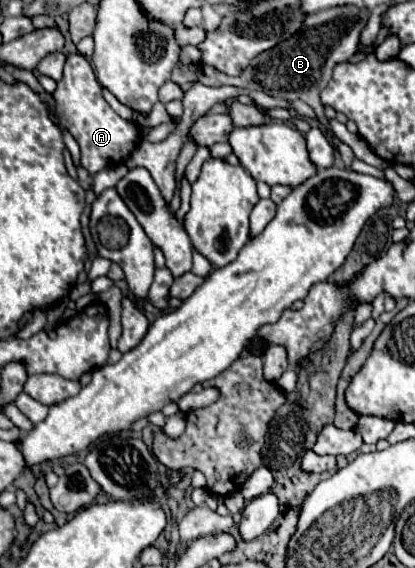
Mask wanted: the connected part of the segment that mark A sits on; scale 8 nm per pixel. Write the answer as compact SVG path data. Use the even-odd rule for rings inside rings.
M70 55L64 65L64 75L58 81L56 91L56 113L62 127L70 131L82 151L82 167L94 175L106 167L122 165L128 161L130 153L138 147L140 129L136 123L122 119L102 97L102 85L98 83L90 63L82 55Z

